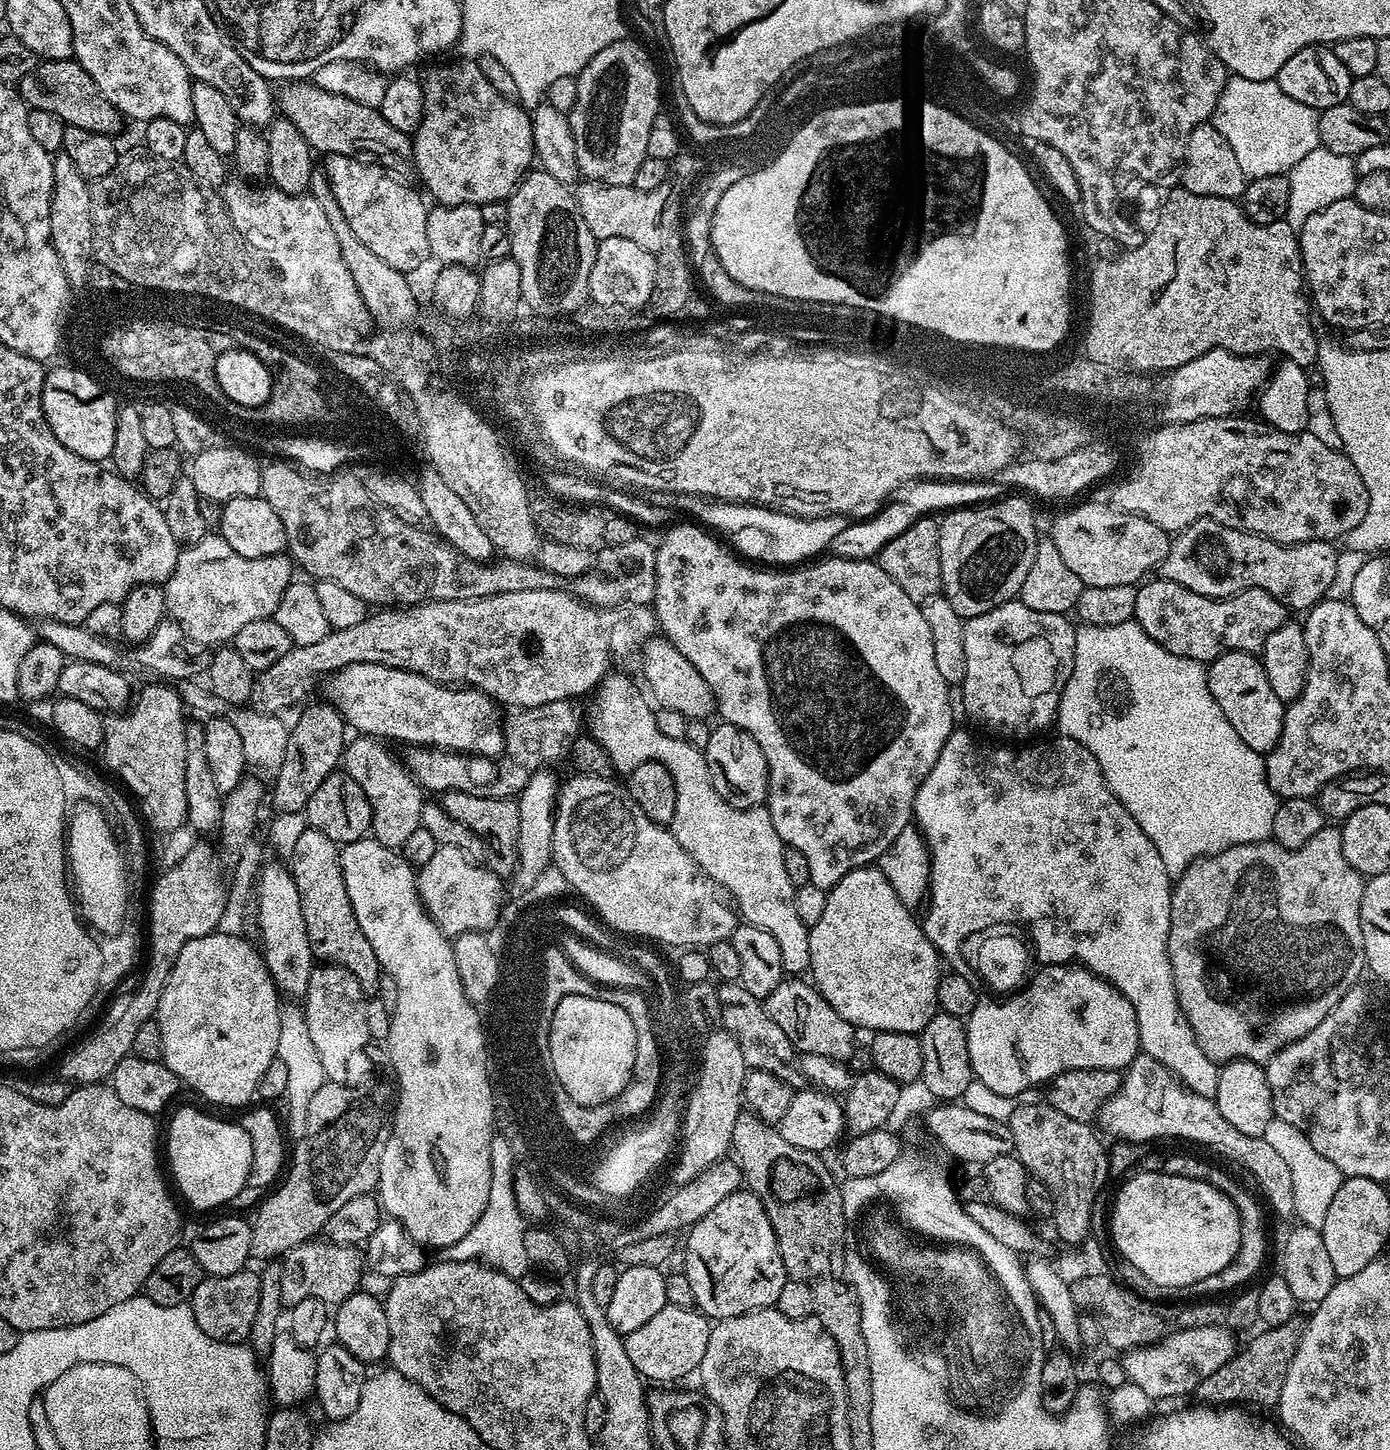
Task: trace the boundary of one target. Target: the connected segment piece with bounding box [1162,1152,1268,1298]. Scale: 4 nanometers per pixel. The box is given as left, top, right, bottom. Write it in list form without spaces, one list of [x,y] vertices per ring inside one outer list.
[[[1176,1152],[1173,1156],[1166,1157],[1164,1164],[1162,1164],[1162,1171],[1171,1176],[1190,1178],[1191,1180],[1206,1182],[1210,1186],[1214,1186],[1219,1192],[1226,1194],[1226,1198],[1230,1198],[1230,1202],[1238,1210],[1238,1218],[1240,1219],[1238,1254],[1234,1254],[1234,1258],[1226,1267],[1218,1270],[1218,1274],[1214,1274],[1210,1278],[1202,1278],[1190,1285],[1190,1292],[1196,1295],[1193,1297],[1216,1298],[1221,1294],[1231,1293],[1233,1290],[1247,1285],[1244,1284],[1247,1280],[1252,1280],[1259,1274],[1260,1267],[1264,1264],[1264,1255],[1268,1252],[1268,1240],[1264,1237],[1264,1216],[1260,1213],[1261,1201],[1259,1199],[1256,1201],[1230,1173],[1223,1172],[1218,1165],[1207,1164],[1206,1161],[1199,1160],[1196,1156],[1187,1156],[1184,1152]]]

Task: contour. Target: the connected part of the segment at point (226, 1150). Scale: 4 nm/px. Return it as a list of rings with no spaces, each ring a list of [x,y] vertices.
[[[180,1108],[177,1110],[176,1113],[173,1114],[172,1121],[170,1121],[168,1124],[168,1156],[167,1156],[167,1152],[166,1152],[166,1164],[167,1164],[167,1167],[168,1167],[168,1164],[170,1167],[172,1167],[172,1176],[173,1177],[171,1176],[171,1179],[174,1181],[174,1184],[175,1184],[174,1179],[176,1179],[176,1184],[178,1187],[180,1187],[181,1194],[184,1195],[185,1198],[188,1199],[189,1202],[192,1203],[194,1207],[196,1207],[196,1208],[220,1208],[223,1206],[223,1204],[230,1203],[231,1200],[234,1199],[235,1196],[238,1195],[240,1191],[242,1191],[242,1190],[245,1191],[245,1188],[246,1188],[246,1185],[248,1182],[248,1175],[250,1174],[250,1162],[251,1161],[252,1161],[252,1151],[250,1150],[250,1134],[246,1134],[246,1130],[242,1130],[242,1126],[240,1125],[240,1123],[232,1121],[232,1124],[231,1124],[231,1122],[228,1120],[219,1120],[218,1117],[211,1116],[211,1114],[208,1112],[199,1112],[199,1110],[196,1108]]]

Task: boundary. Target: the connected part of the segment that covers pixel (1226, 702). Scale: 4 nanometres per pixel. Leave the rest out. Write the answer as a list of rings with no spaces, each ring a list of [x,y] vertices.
[[[1251,651],[1223,652],[1207,665],[1208,685],[1213,701],[1220,707],[1220,713],[1226,714],[1236,735],[1255,752],[1267,754],[1280,740],[1286,704],[1270,687],[1270,678],[1266,678],[1263,663],[1252,656],[1255,655]]]

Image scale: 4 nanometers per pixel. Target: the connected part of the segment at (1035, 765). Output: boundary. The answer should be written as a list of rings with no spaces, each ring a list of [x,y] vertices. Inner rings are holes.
[[[954,730],[950,734],[950,738],[946,742],[946,746],[942,750],[942,754],[938,756],[938,762],[934,762],[934,766],[930,770],[930,774],[926,774],[926,778],[922,782],[922,786],[918,790],[916,795],[916,807],[914,809],[914,820],[918,825],[919,831],[922,833],[925,841],[931,842],[930,844],[930,859],[932,862],[932,873],[928,876],[928,894],[926,897],[928,913],[922,916],[922,927],[926,938],[930,938],[930,942],[936,947],[937,952],[941,957],[948,958],[948,956],[961,955],[965,941],[975,935],[978,931],[984,931],[988,927],[994,927],[996,925],[1012,926],[1010,924],[1025,924],[1026,927],[1032,931],[1032,940],[1036,943],[1036,950],[1034,946],[1034,956],[1041,961],[1041,965],[1047,966],[1049,964],[1077,964],[1093,972],[1094,975],[1100,976],[1103,980],[1108,981],[1112,987],[1117,988],[1118,991],[1128,1001],[1130,1006],[1134,1006],[1134,1014],[1138,1018],[1138,1034],[1140,1035],[1140,1052],[1143,1055],[1154,1058],[1162,1066],[1166,1066],[1166,1070],[1172,1073],[1181,1084],[1184,1085],[1188,1091],[1198,1094],[1199,1096],[1206,1096],[1209,1098],[1215,1097],[1218,1090],[1218,1082],[1221,1069],[1218,1064],[1212,1061],[1202,1052],[1202,1047],[1198,1046],[1198,1042],[1194,1038],[1194,1030],[1190,1030],[1188,1020],[1184,1016],[1183,1010],[1180,1009],[1180,1003],[1178,1002],[1178,994],[1176,993],[1176,987],[1174,986],[1174,974],[1172,973],[1172,963],[1168,957],[1168,935],[1170,934],[1170,910],[1172,909],[1172,889],[1174,887],[1173,877],[1168,875],[1166,866],[1162,866],[1162,858],[1158,855],[1158,850],[1154,846],[1154,842],[1150,842],[1150,838],[1146,838],[1146,834],[1142,830],[1142,826],[1138,826],[1138,822],[1134,822],[1134,818],[1130,814],[1130,810],[1126,810],[1126,806],[1122,806],[1122,802],[1112,793],[1108,788],[1108,783],[1104,781],[1104,775],[1102,770],[1098,766],[1098,762],[1094,758],[1094,754],[1090,754],[1090,750],[1085,744],[1080,744],[1077,740],[1072,740],[1069,736],[1063,734],[1056,734],[1053,740],[1048,740],[1045,744],[1028,744],[1025,748],[995,748],[992,744],[979,744],[974,737],[968,732],[960,732],[960,730]]]

